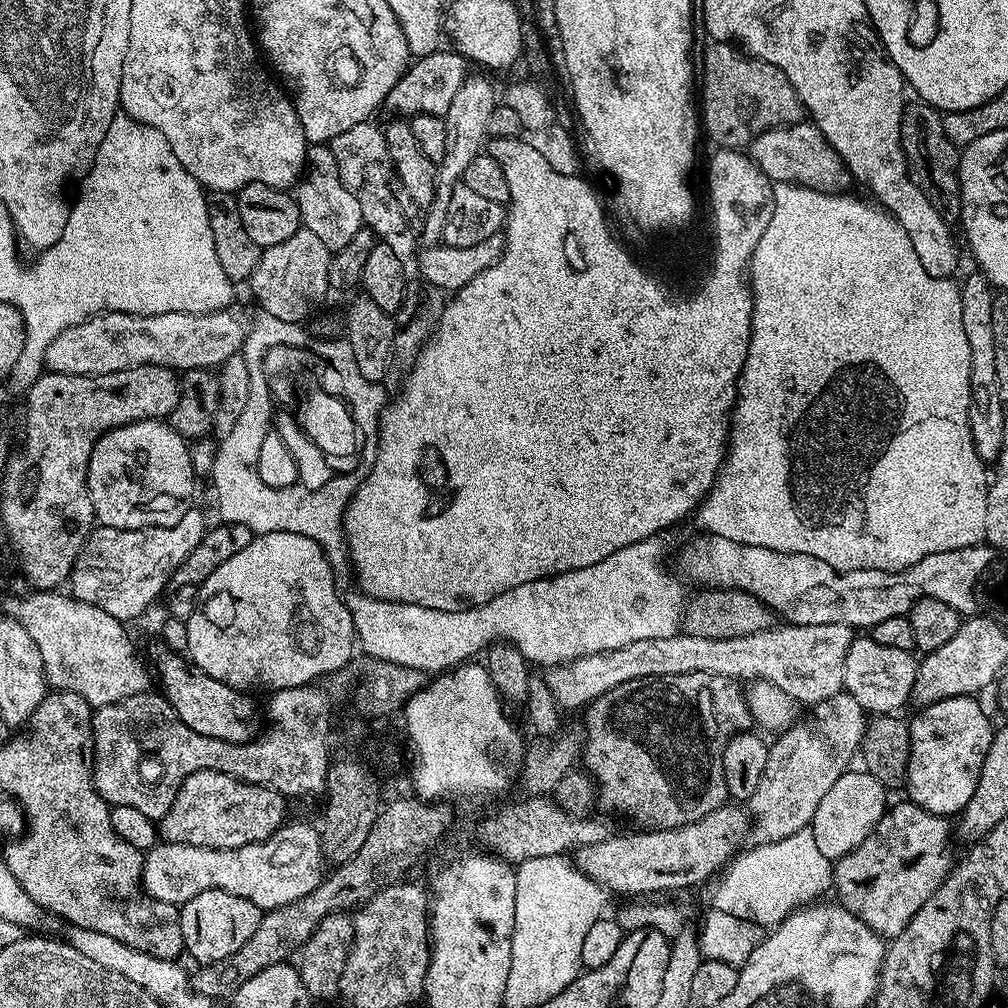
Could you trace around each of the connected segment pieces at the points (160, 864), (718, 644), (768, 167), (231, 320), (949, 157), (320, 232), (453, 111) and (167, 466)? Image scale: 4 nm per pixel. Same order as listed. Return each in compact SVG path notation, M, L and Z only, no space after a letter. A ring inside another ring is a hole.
M292 824L281 827L268 840L261 844L247 844L238 846L234 850L218 850L217 848L203 848L189 844L157 843L156 847L147 849L144 858L144 874L142 888L151 899L167 904L183 906L187 900L194 898L194 894L202 894L202 890L226 890L238 898L246 898L254 902L262 910L269 910L286 906L305 898L312 890L319 886L326 876L326 861L324 859L321 833L308 824Z
M784 622L779 626L758 634L746 634L742 638L715 640L677 634L670 638L630 642L630 646L613 652L577 656L563 666L553 667L546 679L557 704L564 710L583 709L614 686L622 686L622 682L691 672L718 674L737 682L749 678L765 680L778 686L778 690L786 690L786 694L801 706L815 706L826 702L826 698L834 698L834 694L844 687L846 654L854 639L853 629L841 624L806 626Z
M811 122L790 124L782 128L768 128L752 139L750 145L752 161L776 184L802 184L819 192L844 194L853 187L852 175L842 162L838 150L826 142L819 128Z
M102 312L89 316L81 324L70 326L58 334L44 350L44 367L50 372L75 376L101 376L134 366L162 366L173 370L190 368L219 369L230 357L237 355L248 337L250 320L240 312L167 312L153 316L135 316L125 312Z
M923 102L915 103L909 103L905 107L902 114L902 130L900 131L900 149L904 151L904 157L908 163L908 177L914 182L914 186L918 186L918 190L922 190L922 194L926 194L930 206L934 206L934 210L938 210L938 214L942 214L944 220L959 221L960 207L962 206L960 197L961 149L956 148L954 142L950 142L950 138L946 138L946 130L942 130L941 113Z
M311 145L305 160L305 170L297 183L294 195L299 207L301 225L321 239L329 252L342 249L363 227L358 198L350 192L338 174L337 159L329 145Z
M469 75L458 94L454 94L454 102L450 102L450 110L442 117L446 126L446 151L442 153L442 162L436 170L436 193L434 202L426 209L428 216L424 220L424 236L428 242L436 242L444 235L444 224L448 220L450 194L454 194L454 186L461 183L466 174L466 166L481 155L488 136L490 114L494 114L498 103L498 88L484 76Z
M139 420L112 428L96 439L88 463L88 489L96 520L105 528L167 528L168 512L183 514L194 507L192 487L198 483L194 466L190 462L189 441L172 429L164 420Z

